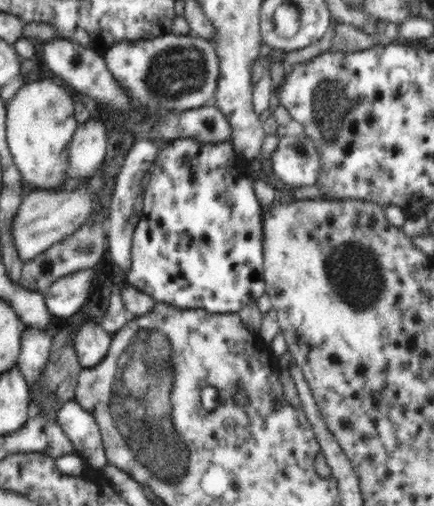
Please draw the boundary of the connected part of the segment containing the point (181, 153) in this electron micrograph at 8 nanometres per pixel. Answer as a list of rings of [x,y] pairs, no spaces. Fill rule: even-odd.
[[[194,138],[171,140],[160,149],[156,165],[151,169],[148,186],[143,189],[143,207],[140,220],[132,235],[130,249],[130,271],[127,272],[128,283],[142,293],[153,297],[156,302],[164,302],[182,309],[204,309],[210,313],[237,313],[244,305],[257,302],[265,293],[265,281],[262,273],[262,205],[258,202],[252,182],[242,179],[242,169],[236,163],[235,149],[231,142],[206,143]]]

